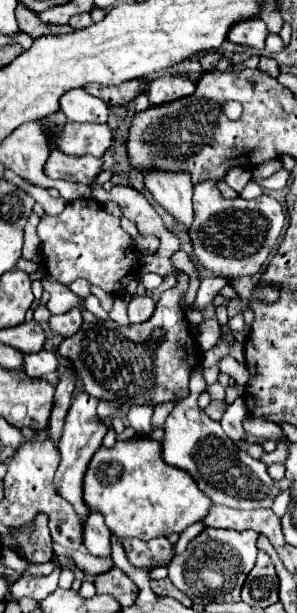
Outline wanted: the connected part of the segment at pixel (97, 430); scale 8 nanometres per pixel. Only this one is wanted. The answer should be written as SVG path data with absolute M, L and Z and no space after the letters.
M77 394L77 398L73 400L67 418L65 418L65 426L63 426L63 434L59 440L59 452L61 452L61 464L55 472L55 490L57 494L61 494L77 512L77 516L81 518L81 522L89 516L89 508L83 500L83 476L85 470L93 458L93 454L101 448L101 440L107 434L105 424L97 418L97 404L99 400L89 396L89 394Z

